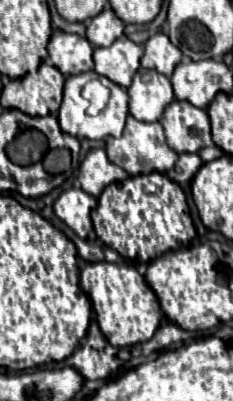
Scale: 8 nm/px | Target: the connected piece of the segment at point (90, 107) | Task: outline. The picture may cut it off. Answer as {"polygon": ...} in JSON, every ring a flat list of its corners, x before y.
{"polygon":[[94,71,66,77,64,99,62,99,62,105,57,113,60,127,64,133,74,135,78,139,120,137,124,123,126,123,126,117,128,117,128,93,126,93,126,89,122,89,120,85,112,83]]}

